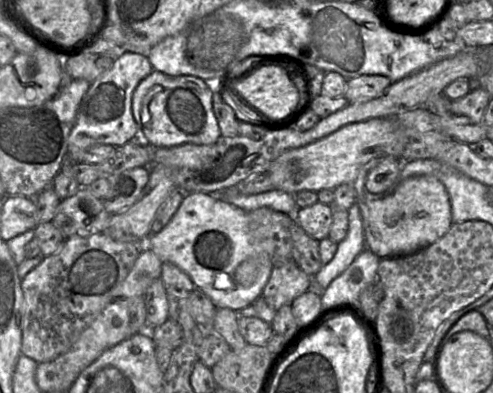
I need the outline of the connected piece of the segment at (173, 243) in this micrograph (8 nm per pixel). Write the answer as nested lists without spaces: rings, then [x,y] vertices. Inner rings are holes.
[[[185,193],[172,219],[159,233],[149,235],[151,249],[162,262],[170,262],[184,271],[195,287],[203,291],[217,308],[240,311],[255,301],[267,284],[273,264],[258,244],[252,244],[249,231],[249,213],[237,208],[218,194]]]

